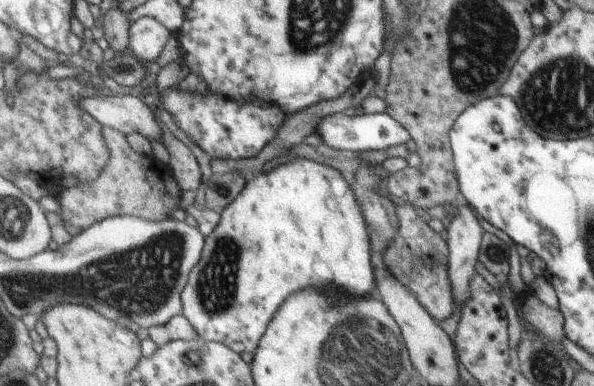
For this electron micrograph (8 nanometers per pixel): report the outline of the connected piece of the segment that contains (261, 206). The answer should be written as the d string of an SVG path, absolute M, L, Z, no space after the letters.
M294 158L293 161L280 164L271 171L258 172L254 177L248 178L243 188L238 192L238 195L230 204L224 207L216 228L206 239L199 264L191 269L190 275L187 277L187 284L184 285L181 296L181 315L188 321L189 325L192 325L197 338L206 342L222 343L222 345L228 346L228 349L236 353L242 353L242 351L253 353L273 313L284 299L291 293L294 293L294 291L312 285L312 287L320 288L321 292L323 292L324 288L330 293L340 292L340 289L344 289L342 292L350 296L367 296L370 287L372 287L372 281L375 281L375 277L372 277L372 267L370 267L370 246L371 243L368 243L368 233L364 229L364 219L360 215L356 199L354 199L348 183L344 181L344 177L336 169L325 164L320 164L306 158Z

